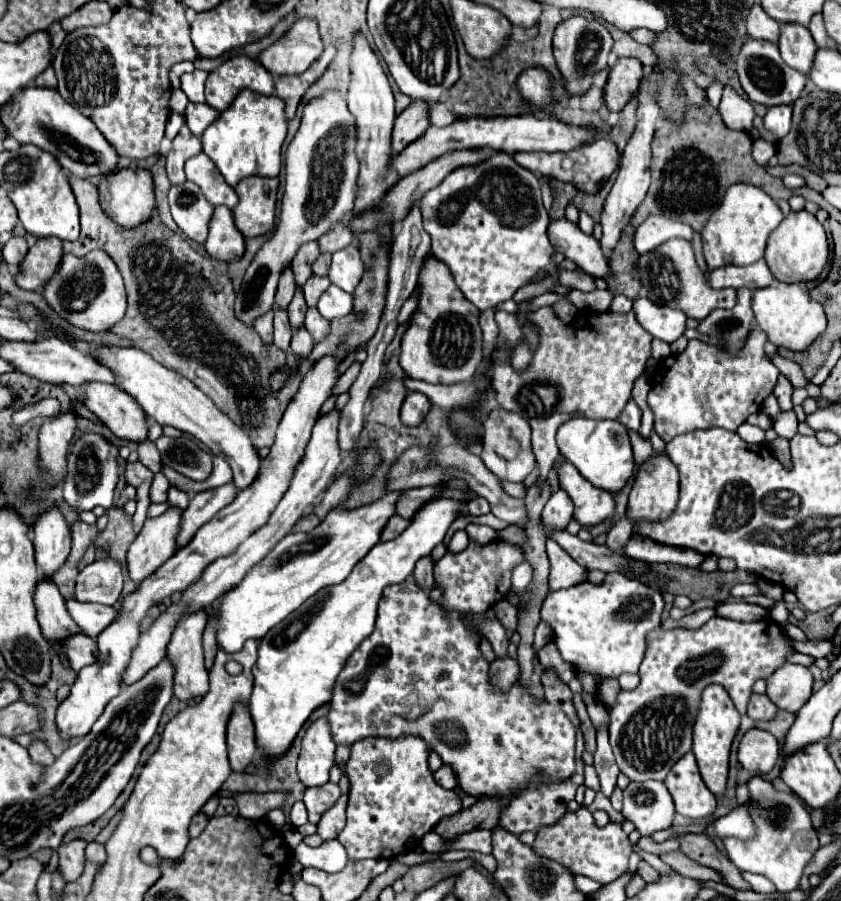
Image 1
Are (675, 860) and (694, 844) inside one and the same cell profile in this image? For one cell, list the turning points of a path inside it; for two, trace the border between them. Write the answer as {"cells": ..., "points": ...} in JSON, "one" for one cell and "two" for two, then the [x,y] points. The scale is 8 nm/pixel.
{"cells":"two","points":[[679,850],[683,856],[690,858],[693,862],[720,871],[727,885]]}

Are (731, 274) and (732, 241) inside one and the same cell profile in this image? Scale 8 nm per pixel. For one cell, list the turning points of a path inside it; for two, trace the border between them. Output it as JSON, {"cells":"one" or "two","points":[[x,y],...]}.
{"cells":"two","points":[[710,270],[719,269],[720,267],[725,267],[726,265],[753,265],[754,263],[757,263],[760,259],[765,258]]}

